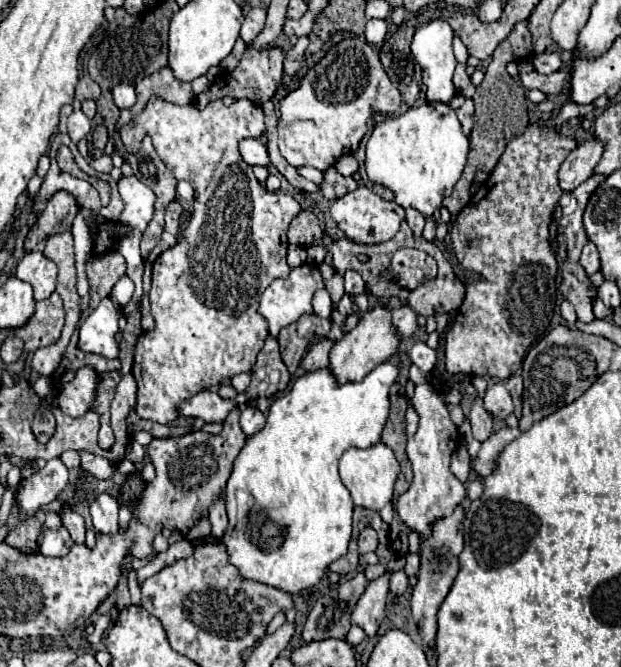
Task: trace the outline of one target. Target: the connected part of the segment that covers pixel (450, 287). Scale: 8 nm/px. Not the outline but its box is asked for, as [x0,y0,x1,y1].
[368,222,464,316]

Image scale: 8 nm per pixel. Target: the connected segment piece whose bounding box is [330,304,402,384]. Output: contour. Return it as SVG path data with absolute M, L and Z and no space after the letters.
M378 304L378 306L370 308L368 312L362 312L356 328L350 330L348 334L344 334L338 342L334 342L334 346L330 350L330 366L332 366L330 370L334 372L334 376L338 378L340 384L360 382L370 370L374 370L382 362L386 362L388 358L392 358L394 352L398 350L400 342L402 342L402 338L392 324L390 310L382 304Z

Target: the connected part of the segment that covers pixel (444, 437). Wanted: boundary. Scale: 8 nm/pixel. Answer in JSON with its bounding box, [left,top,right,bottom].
[396,384,466,542]

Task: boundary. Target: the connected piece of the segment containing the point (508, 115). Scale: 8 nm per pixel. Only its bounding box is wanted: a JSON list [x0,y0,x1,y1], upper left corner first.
[448,20,533,216]

